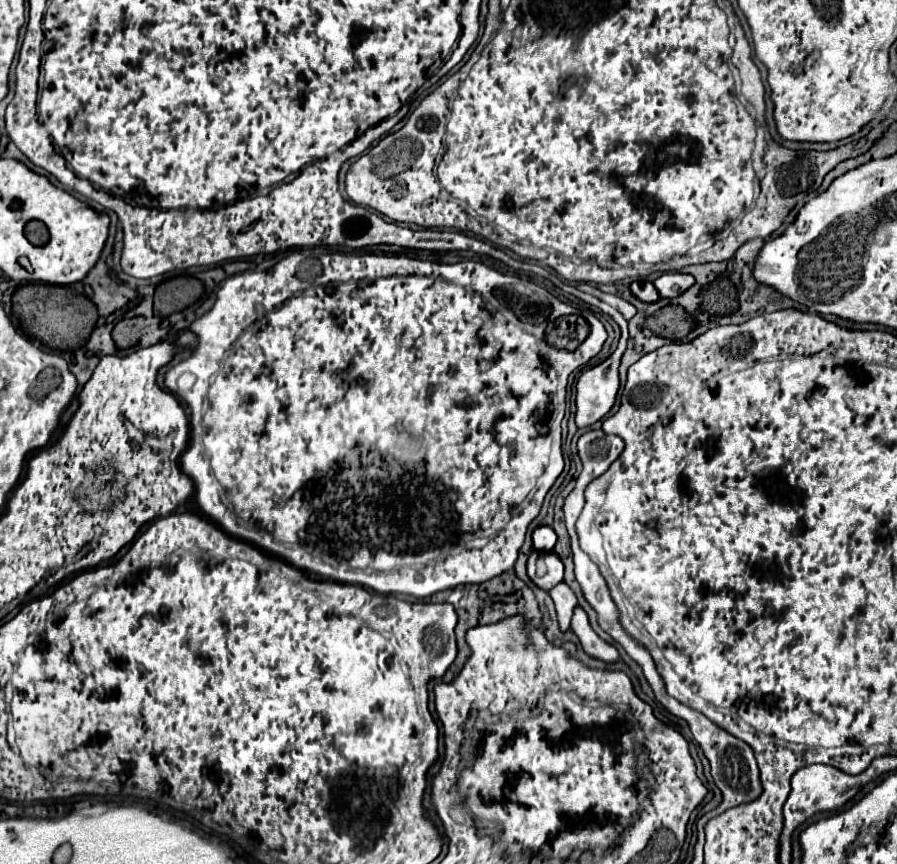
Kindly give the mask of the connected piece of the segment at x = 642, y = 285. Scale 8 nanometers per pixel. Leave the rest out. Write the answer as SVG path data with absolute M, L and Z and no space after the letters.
M634 281L634 283L630 285L630 291L632 291L640 301L644 301L644 303L656 303L656 301L660 299L656 287L654 287L652 283L648 283L648 281Z

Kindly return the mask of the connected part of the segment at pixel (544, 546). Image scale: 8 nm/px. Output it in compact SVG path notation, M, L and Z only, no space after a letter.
M538 525L532 537L534 537L534 549L538 551L552 551L556 545L556 533L548 525Z

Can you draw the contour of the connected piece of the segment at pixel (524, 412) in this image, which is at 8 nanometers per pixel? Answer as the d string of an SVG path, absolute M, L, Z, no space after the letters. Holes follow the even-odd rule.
M292 250L270 271L247 270L228 277L218 291L214 307L190 327L198 335L198 347L188 359L180 361L164 375L164 385L178 395L192 413L190 443L180 461L182 471L194 483L200 509L214 519L220 529L236 539L274 553L290 565L324 575L324 579L352 583L383 595L414 597L430 597L448 587L488 581L514 567L530 521L538 515L544 495L563 471L561 423L568 375L598 355L606 341L604 325L592 313L586 313L590 323L586 341L576 351L560 351L544 341L546 321L552 321L552 317L558 319L560 315L583 315L584 311L560 301L528 279L502 275L474 261L444 265L400 255L310 255ZM472 539L488 539L488 543L482 549L466 547ZM420 563L438 565L436 571L430 571L430 567L420 567Z

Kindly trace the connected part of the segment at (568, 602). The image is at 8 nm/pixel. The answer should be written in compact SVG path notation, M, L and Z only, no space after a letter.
M556 583L552 589L550 589L550 597L556 605L556 613L558 613L558 623L560 623L560 629L562 631L568 631L570 629L570 619L572 619L572 611L576 607L576 595L574 591L564 583Z

